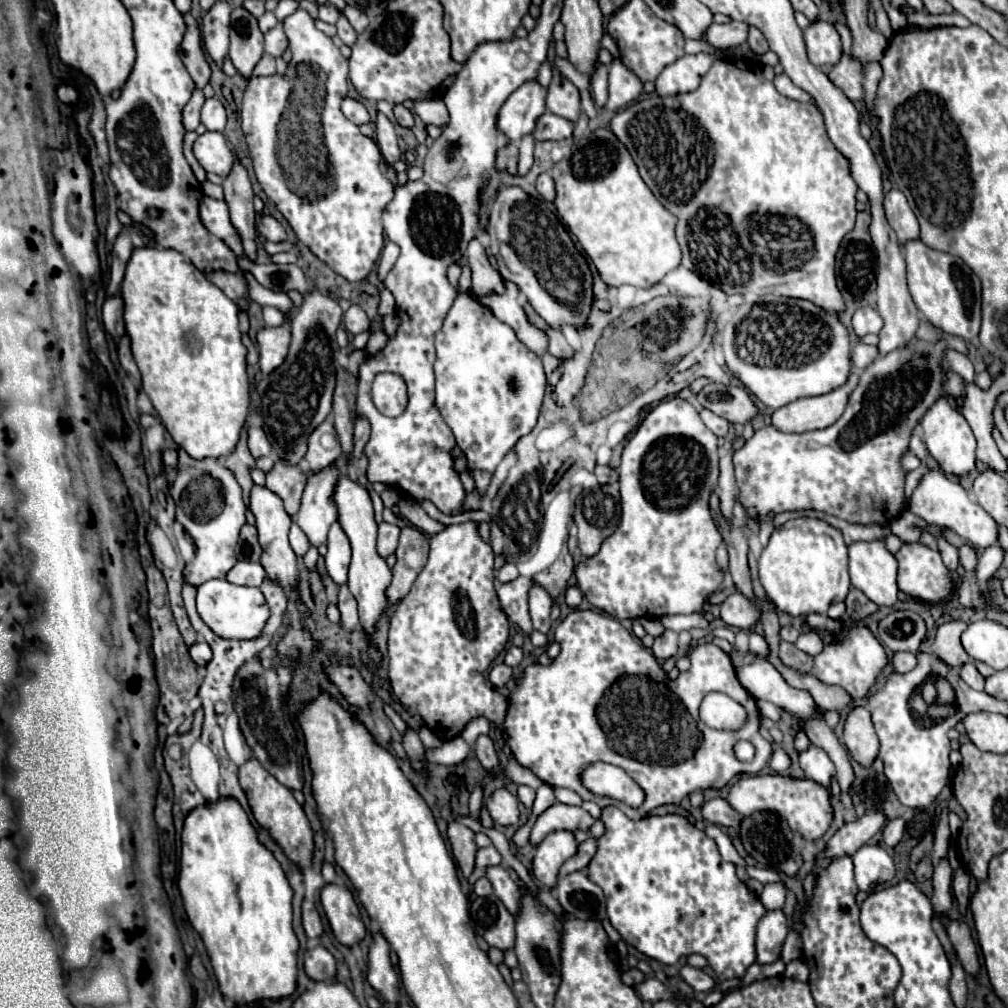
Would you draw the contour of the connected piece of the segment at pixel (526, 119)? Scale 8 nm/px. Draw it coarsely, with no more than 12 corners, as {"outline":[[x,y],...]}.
{"outline":[[523,83],[499,111],[497,129],[517,141],[535,129],[547,89]]}

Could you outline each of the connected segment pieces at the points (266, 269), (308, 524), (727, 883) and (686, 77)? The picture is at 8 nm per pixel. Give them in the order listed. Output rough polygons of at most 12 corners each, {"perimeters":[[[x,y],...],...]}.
{"perimeters":[[[239,259],[263,287],[311,291],[297,265],[259,265]],[[327,467],[307,481],[295,521],[311,547],[337,521],[331,493],[341,473]],[[605,807],[587,867],[621,939],[719,981],[767,909],[681,815]],[[683,55],[655,81],[657,95],[695,91],[717,57]]]}

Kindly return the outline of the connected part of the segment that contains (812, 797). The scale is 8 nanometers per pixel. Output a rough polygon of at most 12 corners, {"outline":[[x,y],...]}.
{"outline":[[743,777],[727,801],[745,817],[775,811],[805,839],[833,819],[831,793],[809,779]]}

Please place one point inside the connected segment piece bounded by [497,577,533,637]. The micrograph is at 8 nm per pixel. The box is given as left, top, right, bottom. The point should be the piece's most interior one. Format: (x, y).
(513, 596)

